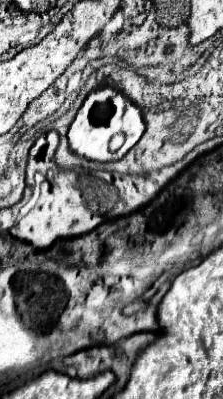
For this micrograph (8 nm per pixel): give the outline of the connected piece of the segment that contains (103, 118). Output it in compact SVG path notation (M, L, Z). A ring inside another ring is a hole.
M101 87L93 93L89 93L87 99L83 101L77 117L73 119L73 123L69 127L67 139L69 139L69 149L75 155L85 157L89 161L97 161L97 163L107 163L107 161L121 159L139 141L143 131L145 131L145 123L143 123L139 107L133 105L127 97L123 97L117 89ZM119 133L125 135L125 143L121 145L119 151L111 151L109 143Z

